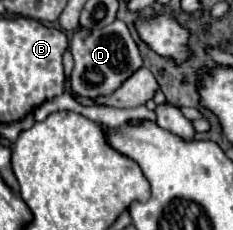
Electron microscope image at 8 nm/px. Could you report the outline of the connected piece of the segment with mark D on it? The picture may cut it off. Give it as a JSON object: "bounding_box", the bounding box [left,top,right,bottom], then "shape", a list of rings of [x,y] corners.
{"bounding_box":[70,19,142,97],"shape":[[[120,19],[102,29],[78,29],[70,41],[70,51],[74,55],[74,69],[70,75],[72,89],[82,97],[110,95],[122,85],[122,81],[126,81],[136,69],[142,67],[140,51],[126,23]]]}

